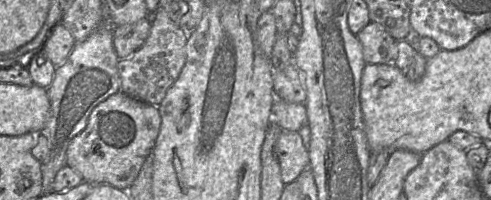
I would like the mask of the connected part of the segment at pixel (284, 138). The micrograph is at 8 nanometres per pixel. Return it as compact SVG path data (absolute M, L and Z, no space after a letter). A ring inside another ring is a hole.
M282 130L276 142L276 155L284 184L295 181L302 171L309 168L309 153L296 131Z

